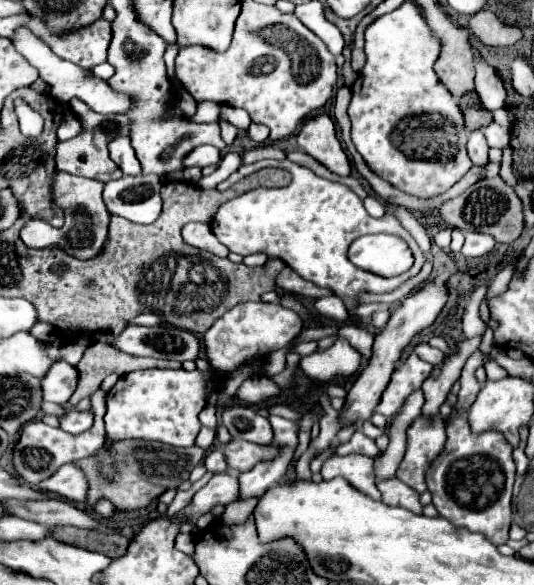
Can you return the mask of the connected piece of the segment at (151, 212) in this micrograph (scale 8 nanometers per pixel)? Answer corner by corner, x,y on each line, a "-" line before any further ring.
122,176
120,180
106,182
104,186
104,202
110,214
122,216
126,220
132,220
136,224
152,224
160,212
162,212
162,198
160,198
160,186
162,178
160,176

